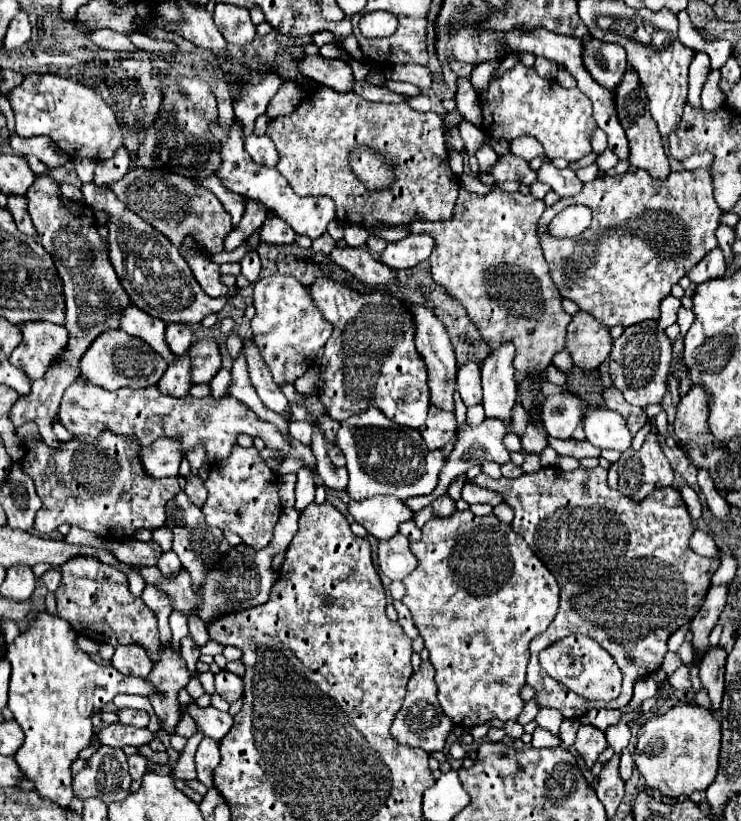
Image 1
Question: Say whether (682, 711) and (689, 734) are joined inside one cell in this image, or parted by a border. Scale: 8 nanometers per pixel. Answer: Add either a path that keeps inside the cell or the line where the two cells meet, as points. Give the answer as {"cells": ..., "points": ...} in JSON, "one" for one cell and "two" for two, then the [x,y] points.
{"cells":"one","points":[[686,723]]}

